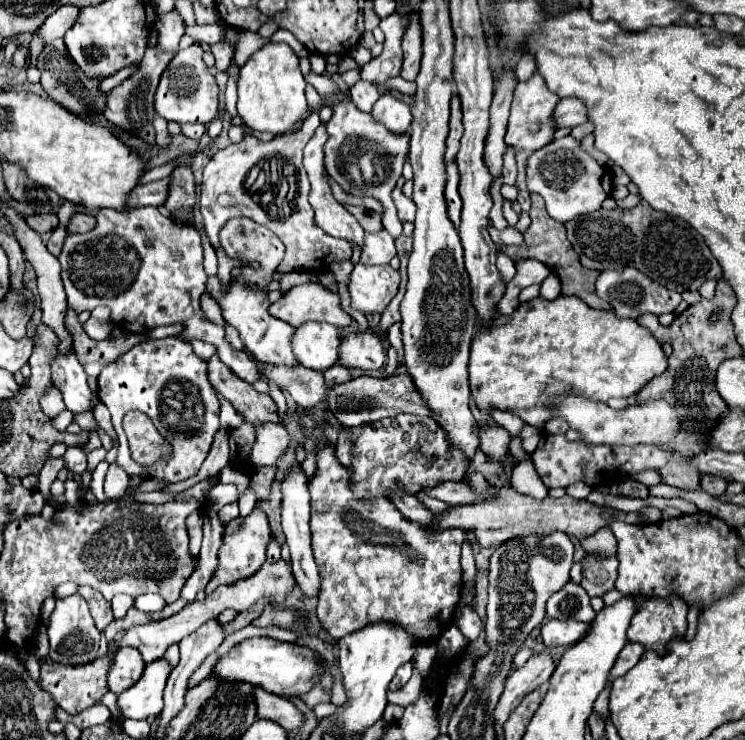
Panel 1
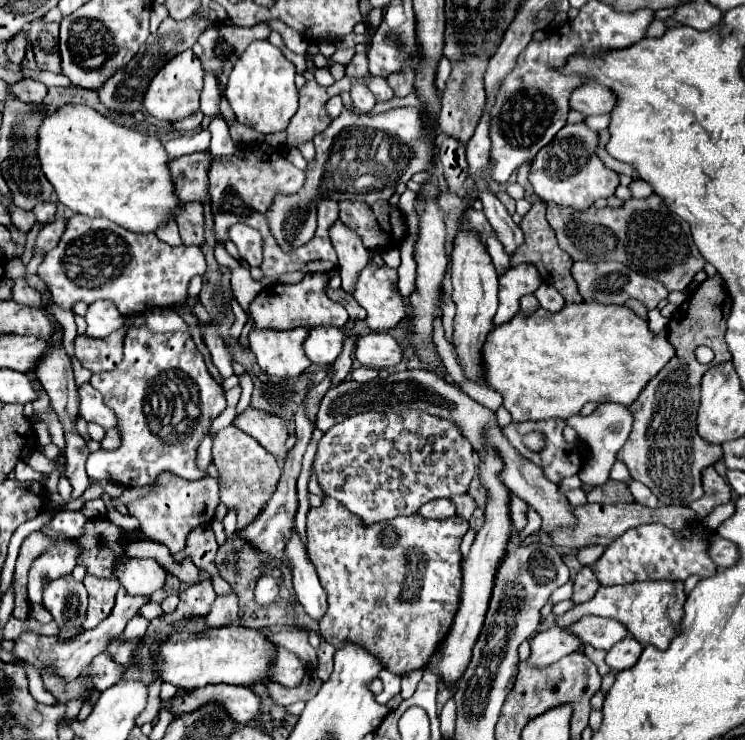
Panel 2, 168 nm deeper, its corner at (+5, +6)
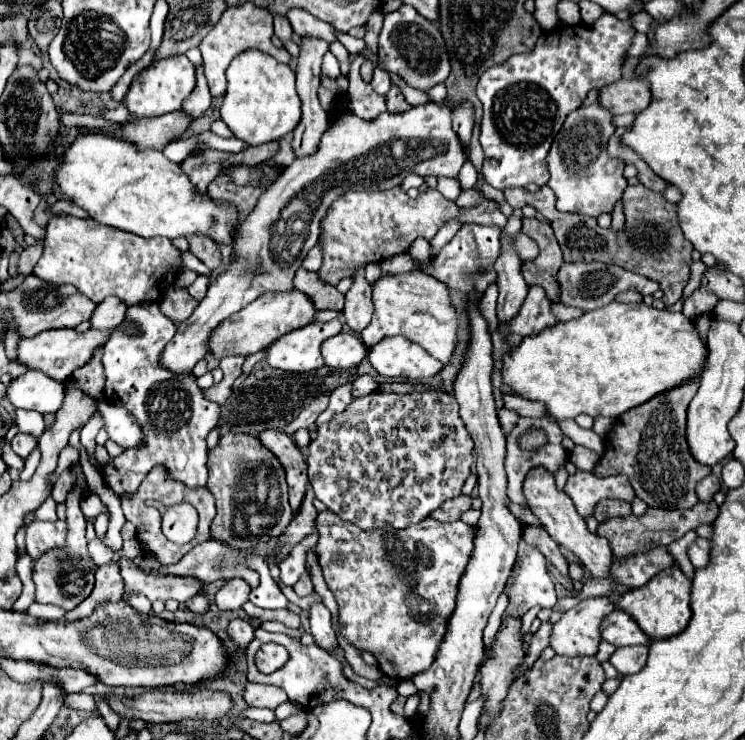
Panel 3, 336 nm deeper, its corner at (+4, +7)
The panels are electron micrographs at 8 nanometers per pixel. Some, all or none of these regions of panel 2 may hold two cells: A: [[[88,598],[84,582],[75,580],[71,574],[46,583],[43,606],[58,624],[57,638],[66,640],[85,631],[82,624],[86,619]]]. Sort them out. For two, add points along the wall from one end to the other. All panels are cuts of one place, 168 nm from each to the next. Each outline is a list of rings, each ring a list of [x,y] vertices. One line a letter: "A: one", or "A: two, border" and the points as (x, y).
A: one

